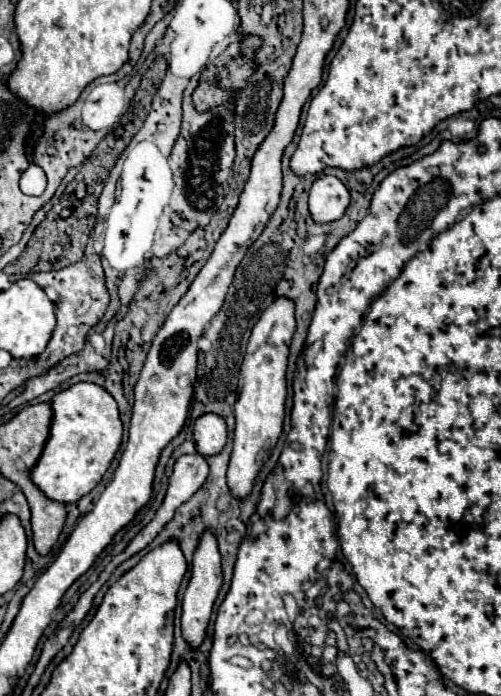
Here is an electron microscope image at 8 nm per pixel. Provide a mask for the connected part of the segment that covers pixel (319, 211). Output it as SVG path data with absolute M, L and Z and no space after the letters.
M324 175L312 183L308 205L314 223L330 223L344 215L350 205L350 193L338 177Z

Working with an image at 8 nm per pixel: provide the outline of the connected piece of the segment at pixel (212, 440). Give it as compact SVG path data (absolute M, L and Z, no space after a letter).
M214 413L202 415L194 427L194 441L196 441L196 451L204 457L220 453L226 445L224 419L220 415L214 415Z

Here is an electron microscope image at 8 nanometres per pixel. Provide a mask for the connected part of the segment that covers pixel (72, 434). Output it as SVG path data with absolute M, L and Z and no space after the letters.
M76 383L54 395L50 405L54 411L50 439L30 477L46 497L60 503L76 503L90 493L108 471L122 441L122 421L114 397L94 383Z

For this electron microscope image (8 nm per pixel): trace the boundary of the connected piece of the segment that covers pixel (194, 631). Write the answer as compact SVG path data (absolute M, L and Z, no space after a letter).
M202 535L202 543L198 545L198 551L194 553L194 561L192 561L192 577L182 599L182 635L190 645L190 649L198 649L206 637L212 607L222 585L220 561L222 559L218 555L218 545L214 543L214 535Z

